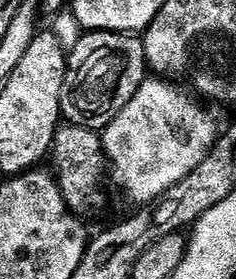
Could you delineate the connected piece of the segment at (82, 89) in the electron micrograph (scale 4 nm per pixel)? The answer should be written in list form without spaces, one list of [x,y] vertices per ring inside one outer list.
[[[117,31],[80,34],[77,45],[70,48],[67,56],[62,118],[73,126],[106,129],[127,108],[128,97],[139,92],[148,75],[142,38]]]

